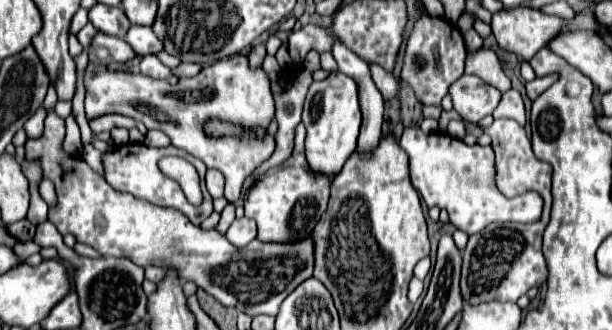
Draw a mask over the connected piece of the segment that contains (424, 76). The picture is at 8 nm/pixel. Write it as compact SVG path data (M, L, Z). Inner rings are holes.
M423 16L415 22L413 32L407 40L401 78L413 86L417 98L423 104L441 104L441 98L447 94L449 86L463 74L465 58L467 48L461 40L461 32L445 18Z

